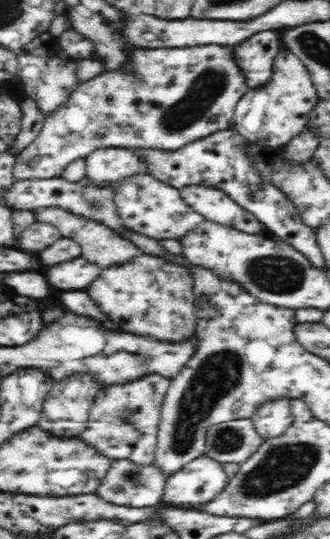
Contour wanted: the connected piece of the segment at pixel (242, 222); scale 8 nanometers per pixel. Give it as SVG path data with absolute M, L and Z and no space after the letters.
M187 185L181 196L204 220L225 224L246 234L261 234L262 222L245 208L241 208L227 193L207 185Z

